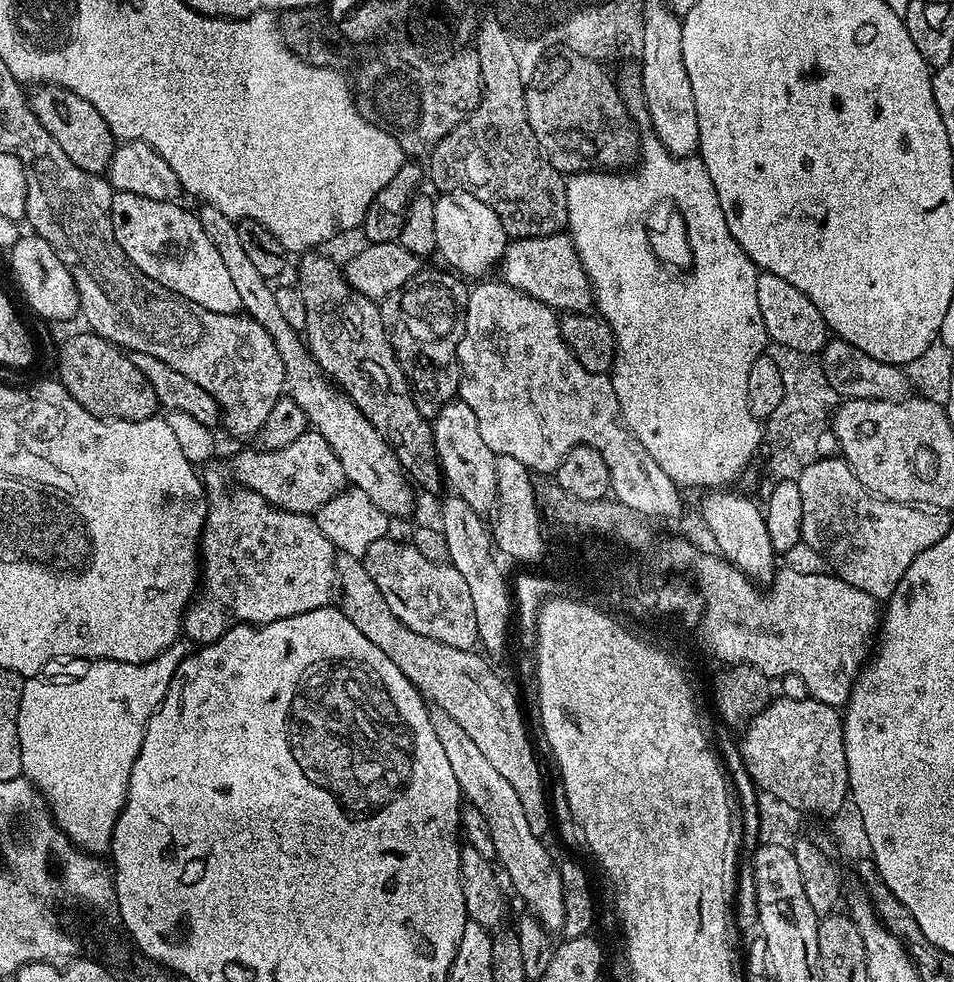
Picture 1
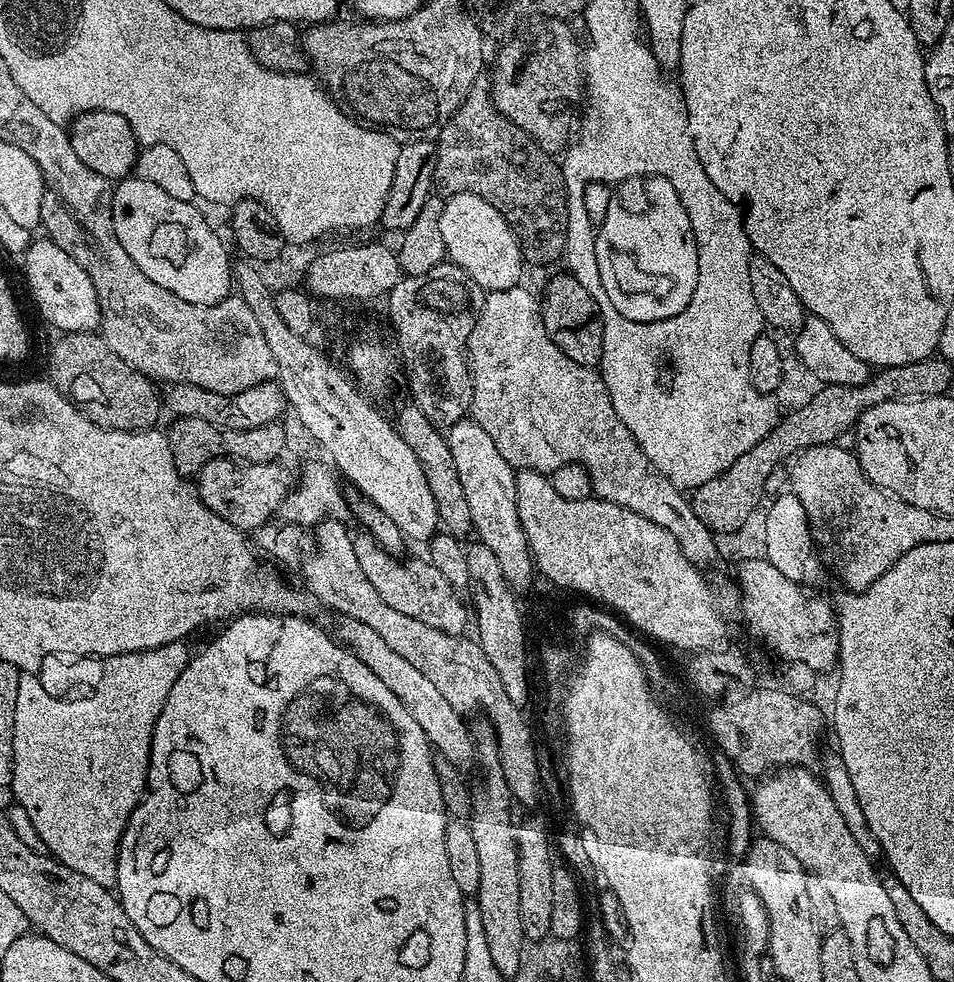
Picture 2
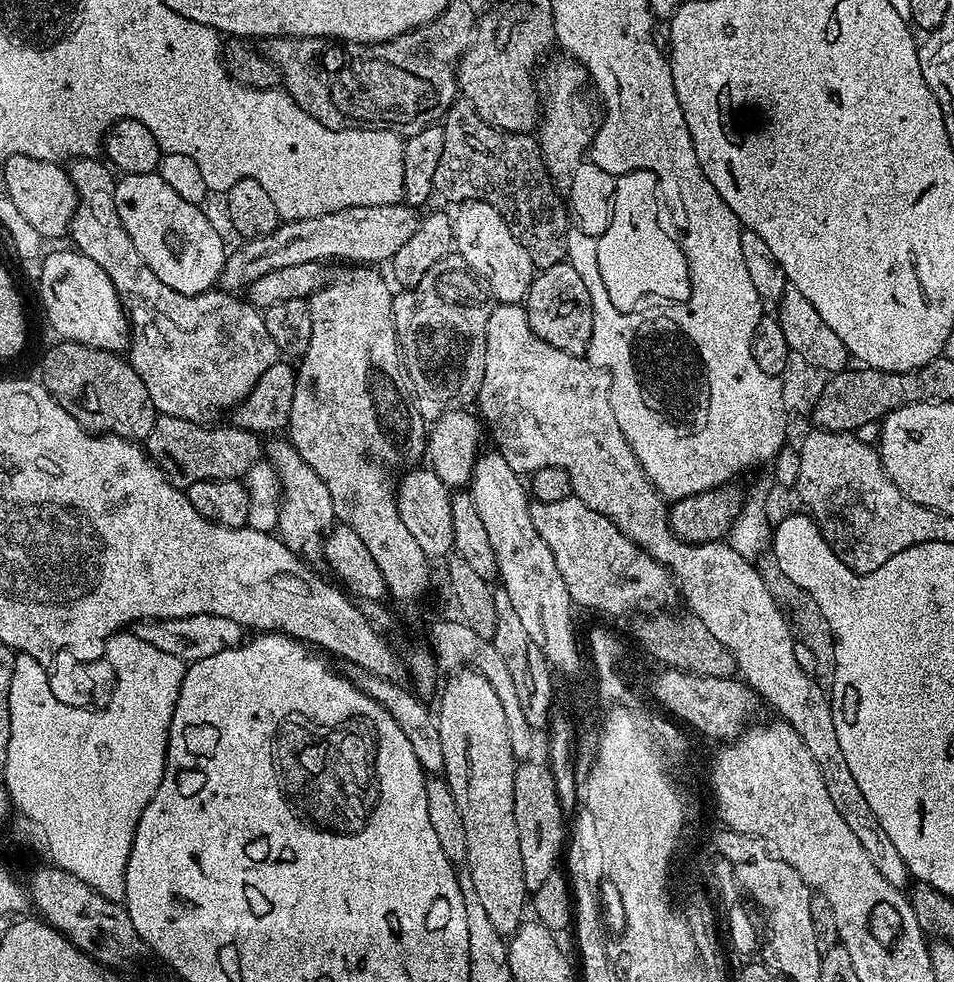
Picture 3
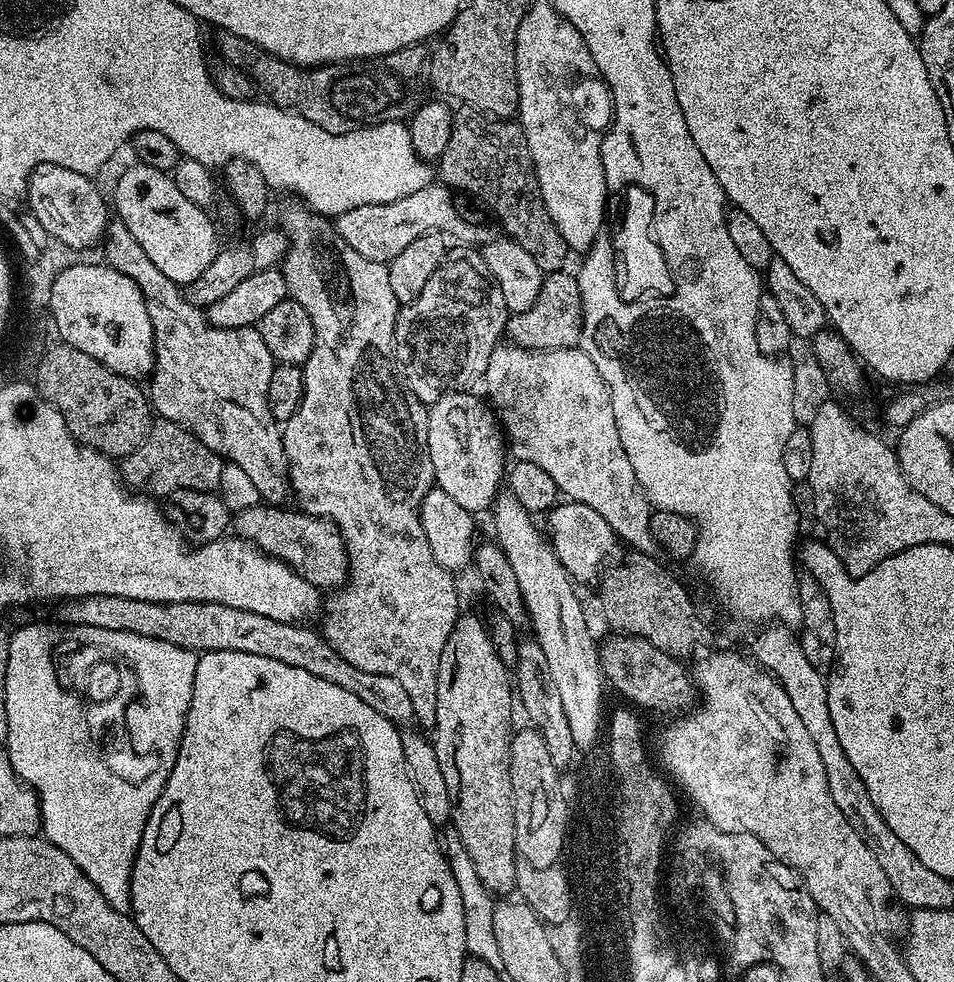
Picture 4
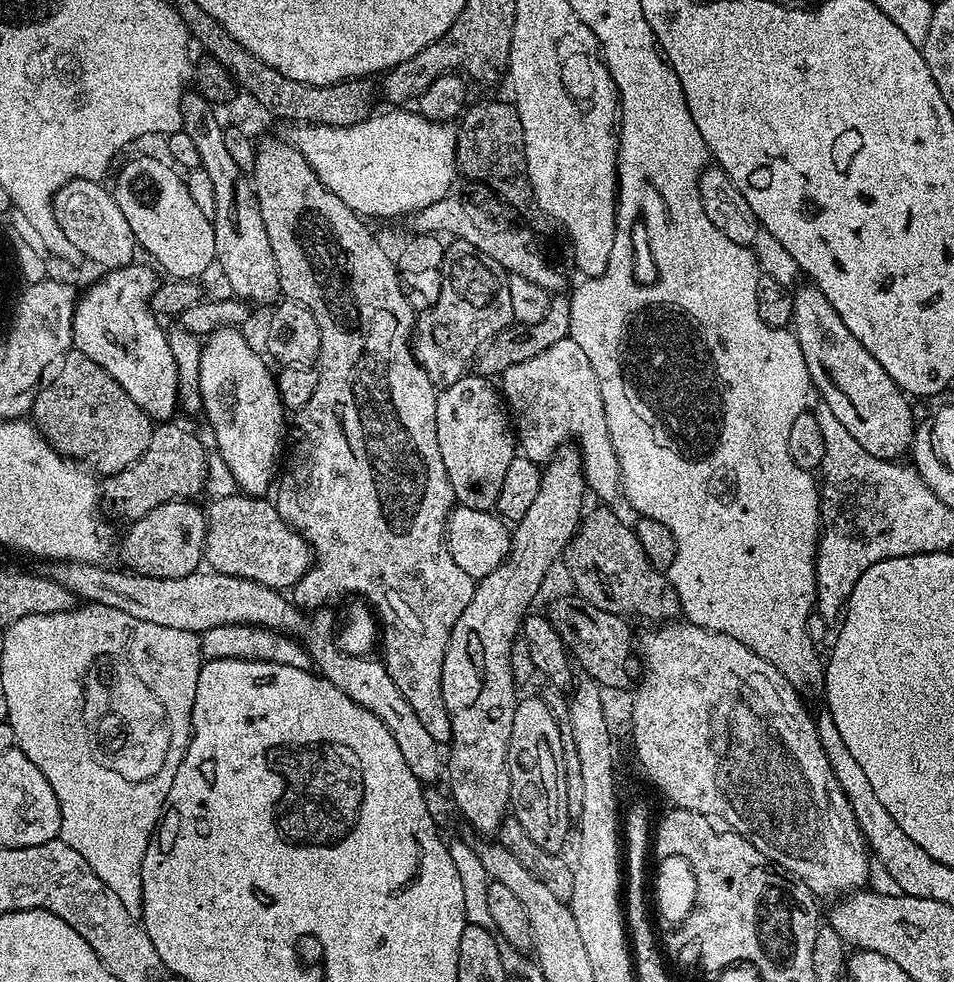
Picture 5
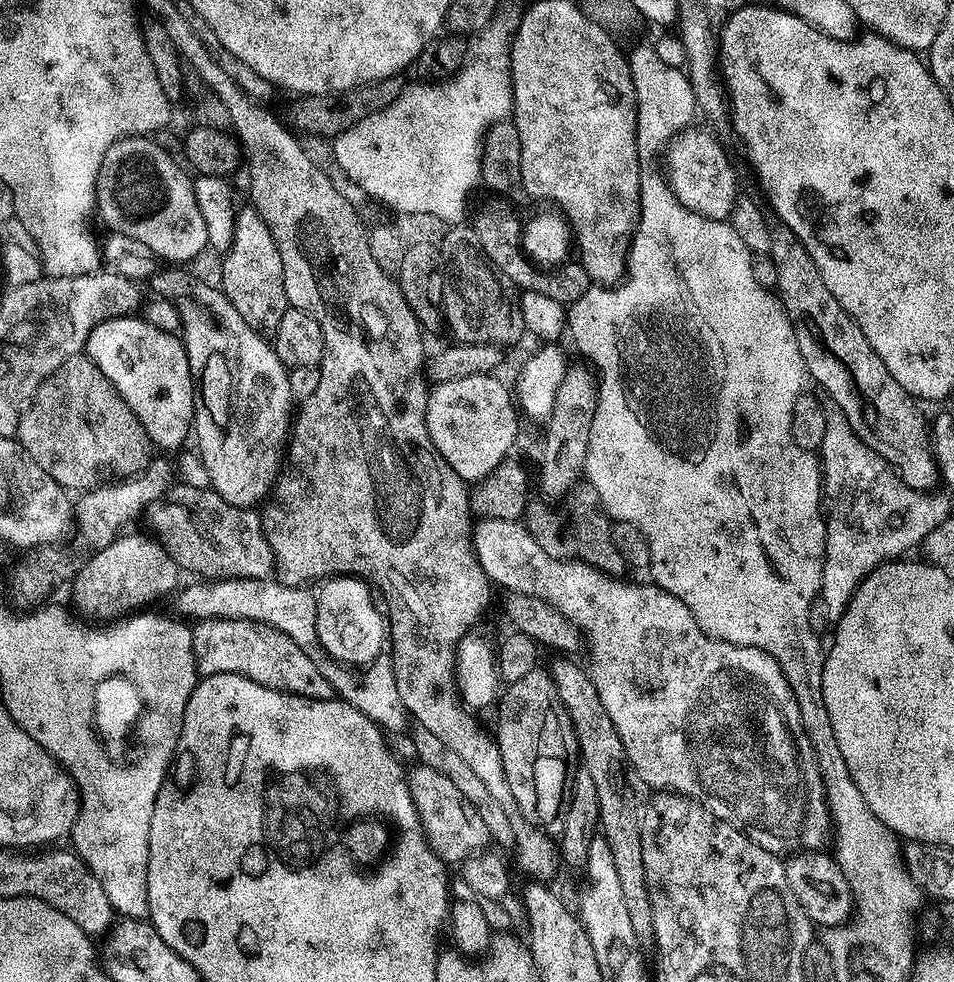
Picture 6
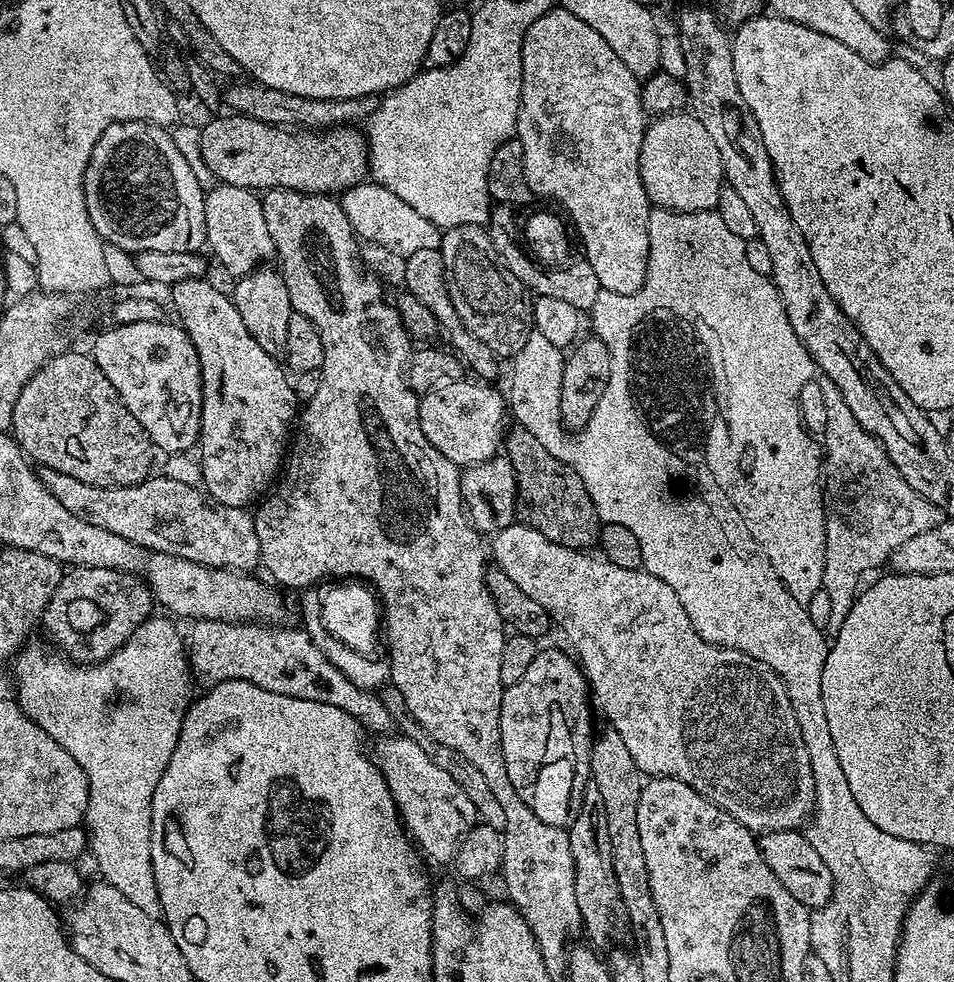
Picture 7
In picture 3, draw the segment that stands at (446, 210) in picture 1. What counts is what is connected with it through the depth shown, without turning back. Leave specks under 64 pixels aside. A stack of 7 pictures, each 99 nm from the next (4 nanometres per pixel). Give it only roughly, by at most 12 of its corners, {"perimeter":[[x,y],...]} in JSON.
{"perimeter":[[459,205],[455,255],[493,301],[520,304],[530,254],[494,206]]}

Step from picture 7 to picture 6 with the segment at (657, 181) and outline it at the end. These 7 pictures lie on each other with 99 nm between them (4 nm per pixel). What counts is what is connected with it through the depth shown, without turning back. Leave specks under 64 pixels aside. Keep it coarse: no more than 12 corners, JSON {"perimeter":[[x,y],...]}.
{"perimeter":[[696,126],[667,144],[677,202],[727,221],[738,199],[727,150]]}

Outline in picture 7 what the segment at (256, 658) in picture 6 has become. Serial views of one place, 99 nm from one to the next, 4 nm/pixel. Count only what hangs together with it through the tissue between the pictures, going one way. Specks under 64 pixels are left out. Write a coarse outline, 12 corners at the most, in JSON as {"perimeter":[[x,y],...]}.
{"perimeter":[[197,620],[197,681],[247,681],[397,731],[307,632]]}

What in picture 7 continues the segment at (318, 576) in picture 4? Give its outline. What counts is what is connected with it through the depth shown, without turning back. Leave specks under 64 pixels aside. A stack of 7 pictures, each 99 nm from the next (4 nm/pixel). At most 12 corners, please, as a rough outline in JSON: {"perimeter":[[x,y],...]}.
{"perimeter":[[41,467],[82,522],[207,568],[260,564],[251,511],[163,474],[107,488]]}

